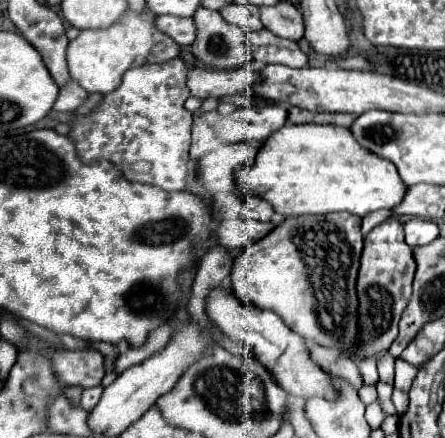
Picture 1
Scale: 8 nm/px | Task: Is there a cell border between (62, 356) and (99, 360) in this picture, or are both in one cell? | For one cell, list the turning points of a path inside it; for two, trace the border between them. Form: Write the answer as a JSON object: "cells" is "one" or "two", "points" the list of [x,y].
{"cells":"one","points":[[81,357]]}

